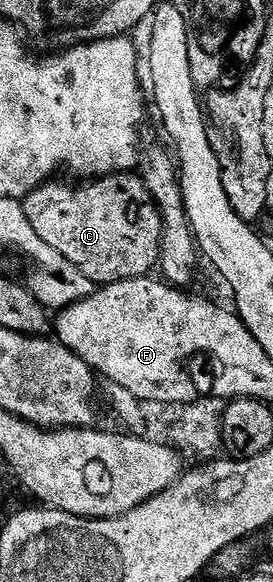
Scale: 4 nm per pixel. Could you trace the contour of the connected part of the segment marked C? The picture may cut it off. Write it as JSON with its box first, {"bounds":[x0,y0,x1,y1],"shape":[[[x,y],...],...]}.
{"bounds":[23,172,162,286],"shape":[[[132,172],[108,174],[78,190],[45,182],[23,199],[30,225],[50,248],[62,254],[96,286],[147,277],[157,267],[162,217],[150,201],[141,177]]]}

